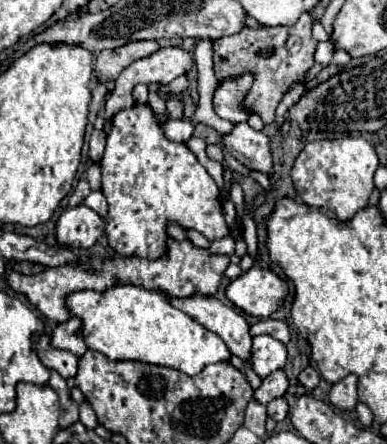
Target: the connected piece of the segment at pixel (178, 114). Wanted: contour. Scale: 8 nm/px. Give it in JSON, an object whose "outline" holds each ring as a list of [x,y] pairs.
{"outline":[[[167,96],[167,120],[175,120],[175,118],[183,118],[183,102],[179,96]]]}

